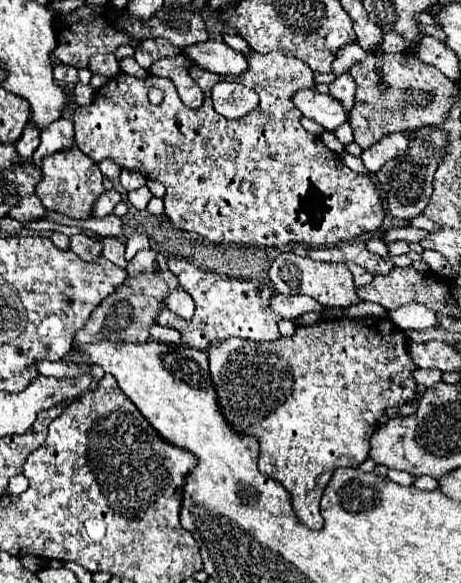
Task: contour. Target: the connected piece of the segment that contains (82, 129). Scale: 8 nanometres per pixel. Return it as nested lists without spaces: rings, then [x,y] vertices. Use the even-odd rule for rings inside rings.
[[[251,51],[246,58],[249,63],[247,71],[233,77],[233,81],[251,87],[261,97],[259,107],[249,115],[229,121],[215,113],[211,107],[211,89],[225,77],[207,73],[205,69],[189,69],[189,77],[205,95],[205,101],[199,109],[185,107],[169,79],[155,75],[137,79],[133,75],[119,73],[111,77],[107,85],[97,89],[91,105],[75,109],[75,145],[95,163],[111,159],[123,169],[161,181],[167,189],[163,201],[171,223],[183,231],[199,233],[213,243],[261,243],[267,247],[283,247],[289,243],[335,245],[381,229],[385,211],[373,179],[353,173],[343,165],[337,153],[319,143],[319,137],[307,133],[301,127],[299,109],[291,105],[291,93],[315,85],[313,71],[303,61],[283,53],[261,55]],[[151,87],[159,87],[165,93],[161,105],[149,103],[147,91]]]

